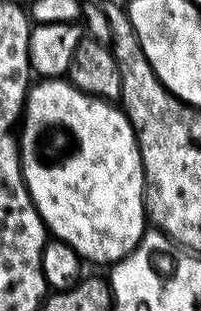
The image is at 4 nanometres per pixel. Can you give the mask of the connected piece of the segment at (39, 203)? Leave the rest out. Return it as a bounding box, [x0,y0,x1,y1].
[20,77,148,265]

